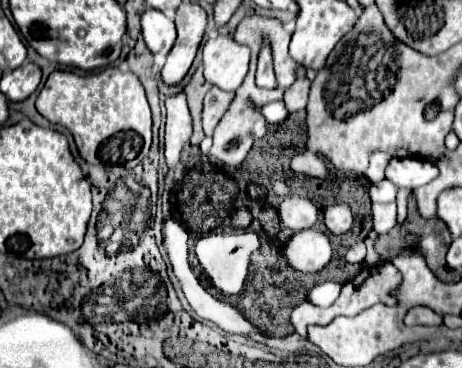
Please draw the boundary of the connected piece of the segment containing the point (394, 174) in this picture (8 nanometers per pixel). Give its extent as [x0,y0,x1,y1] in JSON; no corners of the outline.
[385,157,437,189]

